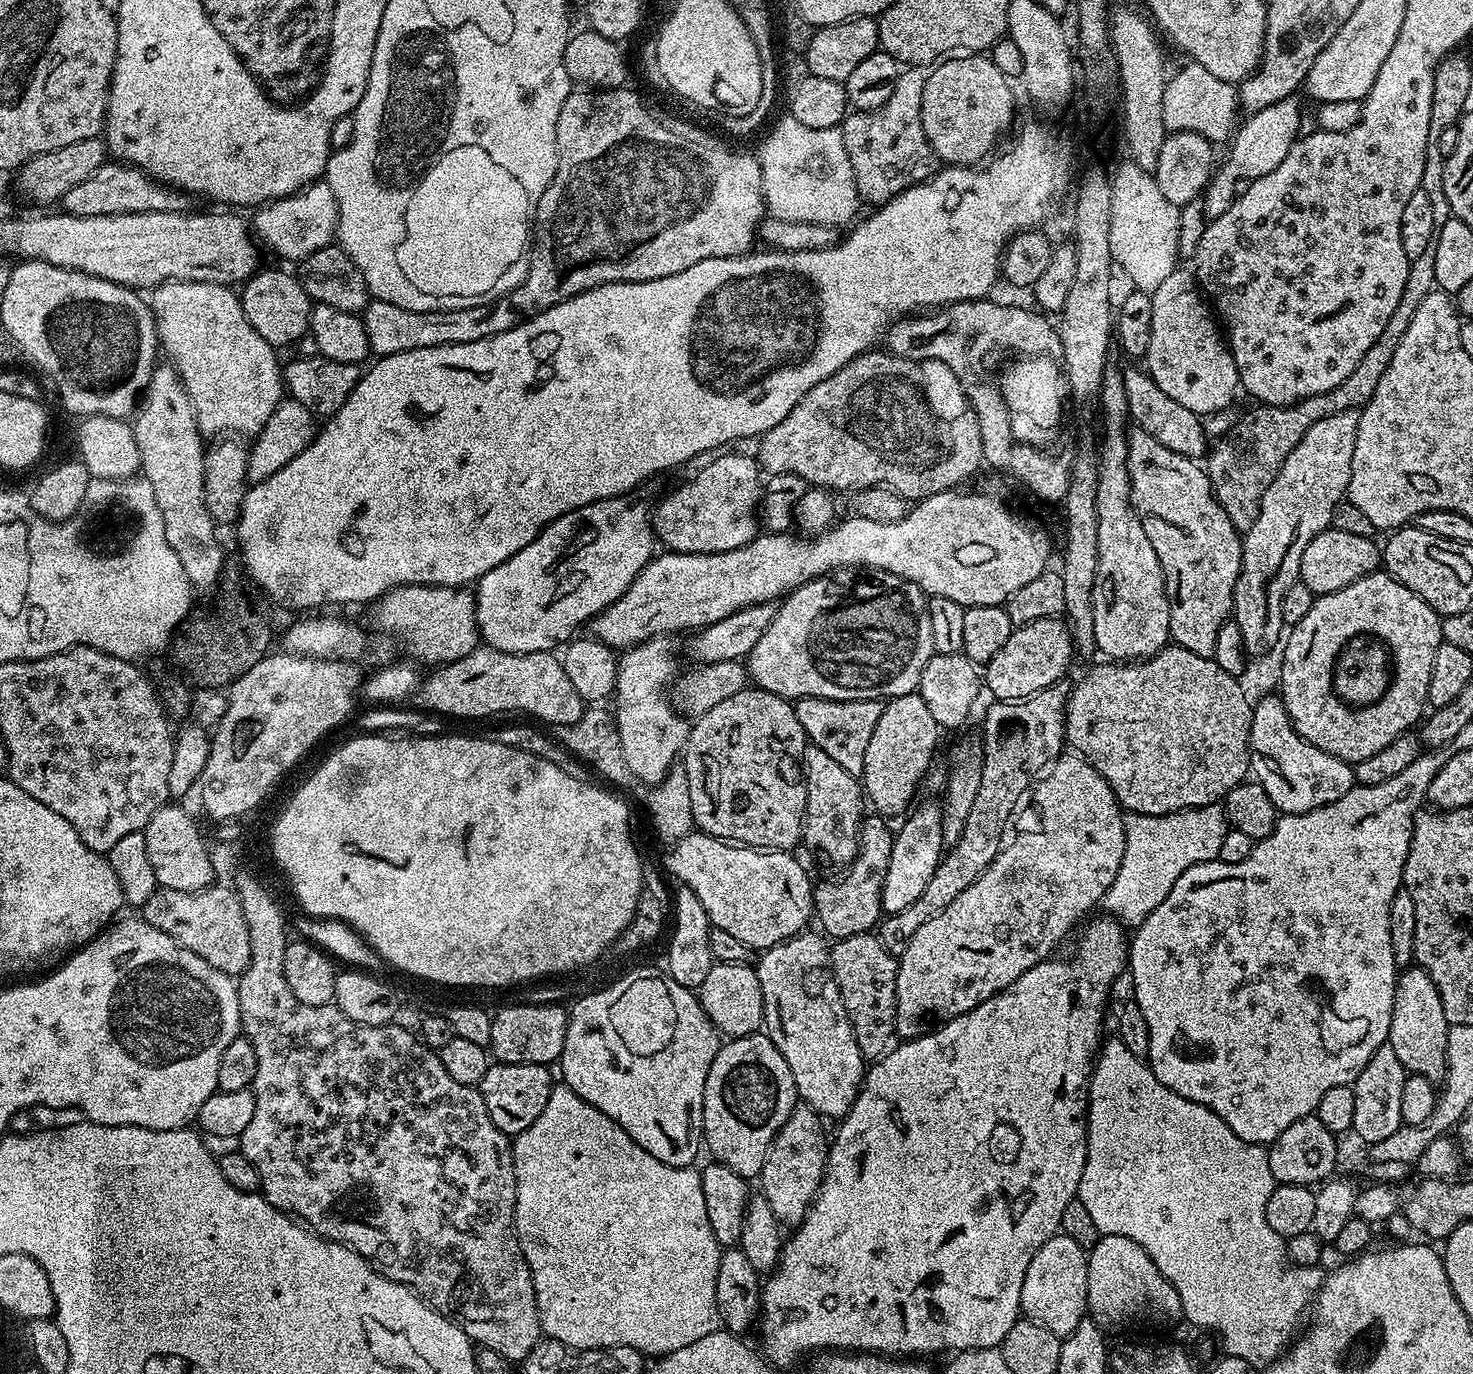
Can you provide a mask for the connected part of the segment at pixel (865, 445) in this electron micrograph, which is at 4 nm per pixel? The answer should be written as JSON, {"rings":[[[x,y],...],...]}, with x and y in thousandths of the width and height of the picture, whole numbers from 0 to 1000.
{"rings":[[[602,255],[595,255],[580,259],[572,269],[555,278],[528,310],[515,318],[515,337],[519,344],[527,346],[521,347],[521,357],[517,360],[515,370],[522,388],[532,389],[537,385],[540,366],[547,353],[576,360],[599,354],[606,355],[615,365],[624,365],[654,353],[654,349],[667,341],[667,313],[664,313],[664,304],[650,275],[648,275],[648,269],[636,262],[616,262]]]}

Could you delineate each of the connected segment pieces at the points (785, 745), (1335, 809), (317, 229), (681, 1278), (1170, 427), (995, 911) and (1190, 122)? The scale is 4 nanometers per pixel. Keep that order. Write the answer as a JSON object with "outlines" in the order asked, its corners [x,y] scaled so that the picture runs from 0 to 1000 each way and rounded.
{"outlines":[[[[508,499],[504,501],[501,505],[493,508],[493,511],[487,511],[487,514],[484,514],[483,517],[479,517],[479,520],[472,522],[469,528],[467,540],[464,542],[463,548],[463,560],[468,569],[469,589],[470,590],[470,598],[472,602],[479,606],[481,608],[486,608],[488,611],[499,613],[502,616],[515,617],[517,619],[538,619],[540,614],[544,614],[546,608],[546,590],[547,590],[547,569],[546,568],[546,545],[547,544],[547,536],[544,531],[544,525],[542,525],[538,510],[533,509],[528,505],[523,505],[520,502]]],[[[980,546],[965,547],[964,550],[960,552],[960,555],[957,555],[957,557],[955,557],[955,560],[950,561],[948,566],[943,566],[942,569],[936,569],[936,572],[921,571],[916,576],[911,578],[911,581],[908,581],[908,584],[903,584],[900,587],[895,587],[892,590],[885,591],[884,592],[870,593],[867,596],[864,606],[859,610],[851,614],[849,624],[846,624],[846,627],[830,627],[826,624],[808,630],[802,636],[800,642],[797,642],[797,648],[794,648],[794,651],[792,651],[792,654],[786,659],[786,662],[783,662],[780,665],[775,672],[771,673],[767,681],[764,705],[766,708],[768,707],[769,723],[768,722],[768,724],[775,735],[775,741],[778,741],[778,747],[781,747],[781,764],[778,769],[778,774],[786,785],[786,787],[789,787],[789,790],[797,793],[797,796],[802,796],[802,799],[808,799],[808,802],[813,802],[816,805],[824,808],[824,811],[827,811],[827,814],[830,814],[830,817],[832,817],[832,820],[835,820],[835,822],[838,822],[838,825],[840,825],[840,828],[843,828],[849,833],[862,834],[866,830],[868,825],[870,825],[870,822],[873,822],[873,820],[881,817],[881,814],[891,811],[895,802],[897,802],[897,796],[900,796],[900,793],[904,793],[905,790],[917,790],[920,789],[922,782],[925,782],[927,773],[930,773],[933,764],[938,763],[942,755],[944,741],[946,735],[946,721],[948,720],[949,710],[949,702],[946,700],[946,689],[944,689],[944,656],[946,656],[946,651],[953,642],[955,622],[957,622],[957,610],[959,609],[959,602],[961,598],[961,592],[965,590],[965,586],[967,584],[971,569],[974,569],[974,563],[976,563],[976,560],[979,560],[979,557],[982,557],[983,551],[984,548]]],[[[222,132],[209,134],[191,146],[184,146],[182,148],[176,149],[173,154],[174,158],[170,158],[170,160],[173,174],[193,189],[207,189],[210,185],[213,185],[213,182],[219,182],[229,174],[229,147],[227,144],[227,138],[224,138]]],[[[384,790],[375,791],[368,811],[363,814],[363,820],[357,820],[357,822],[348,830],[348,845],[350,858],[350,900],[353,911],[360,921],[367,968],[371,975],[382,980],[384,978],[386,983],[430,981],[438,988],[447,988],[458,983],[463,983],[463,980],[468,980],[468,977],[474,977],[474,974],[479,974],[479,971],[489,966],[485,933],[487,933],[490,906],[485,901],[485,895],[482,895],[479,872],[477,870],[477,857],[472,849],[461,850],[447,846],[447,843],[444,843],[444,840],[439,840],[439,837],[436,837],[436,834],[422,822],[422,820],[411,814],[409,808],[401,805],[401,802],[392,799],[392,796]]],[[[764,267],[762,272],[766,302],[768,308],[773,314],[780,314],[784,320],[789,322],[789,325],[792,325],[803,332],[815,333],[815,331],[817,333],[821,328],[821,318],[817,314],[817,306],[813,303],[811,298],[805,298],[805,295],[797,293],[797,290],[794,290],[794,287],[786,284],[783,275],[779,273],[776,267]]],[[[720,549],[714,554],[713,558],[703,568],[702,573],[700,574],[699,582],[701,579],[704,590],[706,590],[706,603],[704,606],[695,606],[693,608],[688,609],[687,612],[685,611],[680,616],[679,620],[675,624],[675,627],[672,627],[672,630],[669,630],[668,635],[661,642],[659,642],[659,645],[656,645],[656,648],[653,648],[653,651],[650,651],[650,654],[648,654],[648,656],[645,656],[645,659],[642,659],[642,662],[634,665],[634,668],[631,668],[631,671],[629,671],[629,674],[625,674],[621,679],[621,683],[618,683],[618,689],[615,689],[615,691],[610,697],[609,755],[619,757],[622,754],[626,754],[628,751],[633,750],[640,743],[647,742],[648,739],[652,739],[659,735],[661,735],[667,729],[669,729],[669,726],[672,726],[676,722],[680,722],[681,719],[686,718],[686,715],[688,715],[694,709],[697,709],[697,706],[699,706],[703,702],[706,702],[708,699],[712,698],[716,694],[714,692],[719,689],[720,686],[724,681],[725,678],[743,658],[745,660],[749,656],[751,648],[754,648],[756,639],[759,639],[759,633],[762,630],[762,624],[764,619],[764,592],[758,584],[758,579],[754,572],[754,569],[751,569],[751,566],[748,566],[748,563],[745,563],[744,558],[733,549],[725,549]]],[[[807,45],[799,55],[794,55],[789,68],[789,89],[794,96],[816,98],[823,103],[836,103],[840,92],[840,62],[830,57],[824,57],[815,47]]]]}

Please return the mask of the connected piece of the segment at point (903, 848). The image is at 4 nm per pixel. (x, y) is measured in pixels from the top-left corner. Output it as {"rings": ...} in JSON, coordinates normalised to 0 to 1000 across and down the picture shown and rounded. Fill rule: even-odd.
{"rings":[[[627,585],[623,588],[613,598],[614,600],[610,603],[606,613],[604,630],[601,630],[601,642],[599,645],[599,662],[601,664],[615,662],[618,656],[626,654],[626,648],[631,645],[631,639],[634,639],[634,633],[637,633],[642,620],[640,610],[639,586]]]}

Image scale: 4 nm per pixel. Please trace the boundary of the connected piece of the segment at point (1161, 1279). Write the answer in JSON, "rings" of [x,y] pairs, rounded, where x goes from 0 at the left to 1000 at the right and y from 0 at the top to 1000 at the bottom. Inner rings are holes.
{"rings":[[[751,899],[739,912],[738,957],[747,969],[764,967],[771,962],[794,964],[803,960],[800,940],[774,905],[761,899]]]}

